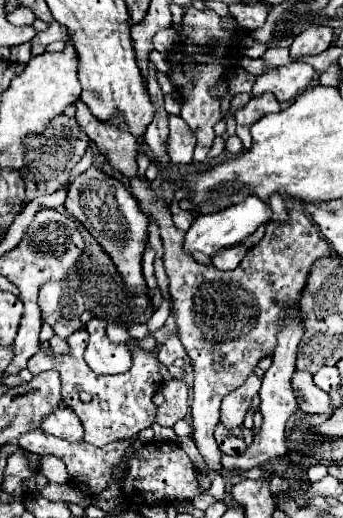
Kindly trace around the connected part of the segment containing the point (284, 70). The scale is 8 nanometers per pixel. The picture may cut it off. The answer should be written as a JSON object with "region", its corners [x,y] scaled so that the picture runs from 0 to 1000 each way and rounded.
{"region":[[[848,120],[837,127],[761,143],[743,154],[732,181],[761,185],[773,178],[790,178],[790,181],[802,181],[802,189],[813,197],[854,193],[866,185],[866,178],[883,178],[901,166],[913,147],[918,147],[913,127],[901,127],[889,120]]]}

